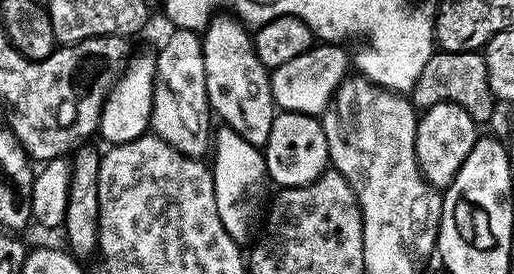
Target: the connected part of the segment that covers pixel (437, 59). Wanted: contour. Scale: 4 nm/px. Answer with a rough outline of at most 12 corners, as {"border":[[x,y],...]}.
{"border":[[433,52],[410,92],[423,111],[462,107],[477,123],[498,108],[483,52]]}

